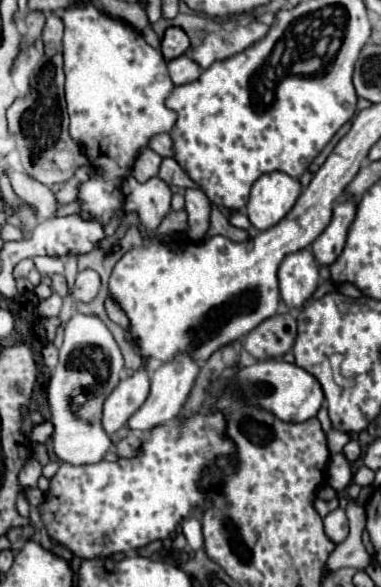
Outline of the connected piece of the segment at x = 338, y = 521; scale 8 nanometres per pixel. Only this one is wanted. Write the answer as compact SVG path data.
M337 508L333 512L329 512L325 518L323 518L323 526L325 526L325 534L335 542L343 542L347 532L349 532L349 526L347 526L347 514L343 508Z

